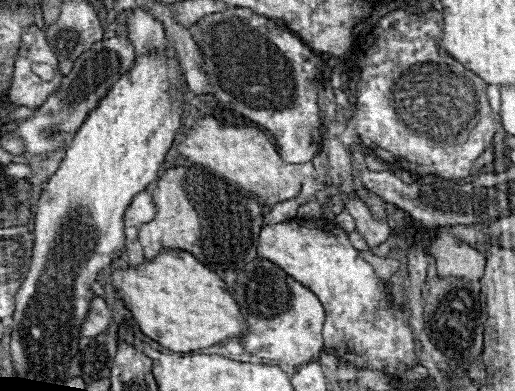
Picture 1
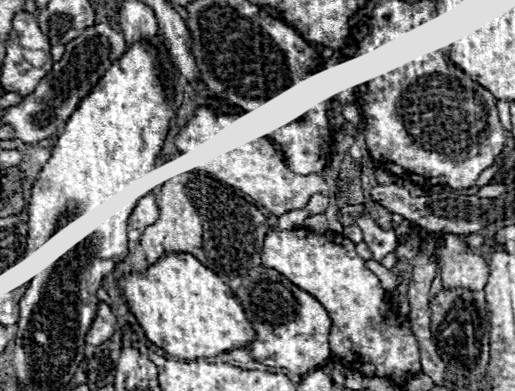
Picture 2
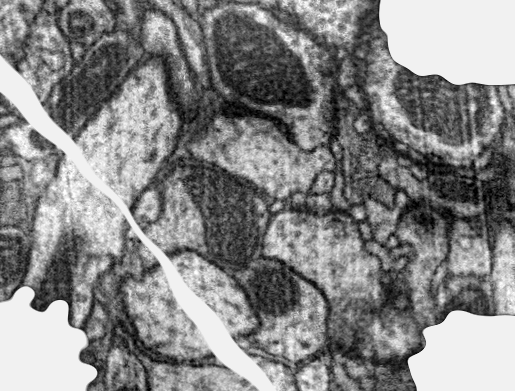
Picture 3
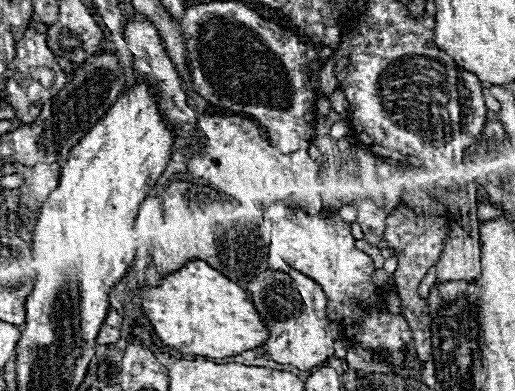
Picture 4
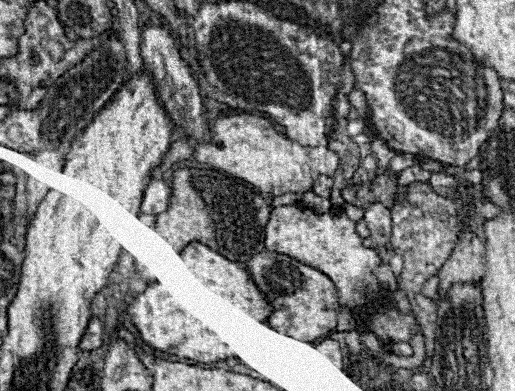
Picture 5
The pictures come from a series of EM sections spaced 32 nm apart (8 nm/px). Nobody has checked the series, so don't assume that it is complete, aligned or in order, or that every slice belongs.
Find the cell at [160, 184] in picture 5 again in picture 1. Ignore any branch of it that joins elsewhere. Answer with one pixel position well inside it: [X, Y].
[141, 211]

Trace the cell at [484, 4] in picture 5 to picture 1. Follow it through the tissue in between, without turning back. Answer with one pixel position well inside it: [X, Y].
[494, 25]

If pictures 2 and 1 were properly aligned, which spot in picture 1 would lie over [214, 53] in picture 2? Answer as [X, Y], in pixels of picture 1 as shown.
[223, 67]

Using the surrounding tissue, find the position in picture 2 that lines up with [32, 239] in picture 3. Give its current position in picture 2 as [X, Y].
[28, 230]

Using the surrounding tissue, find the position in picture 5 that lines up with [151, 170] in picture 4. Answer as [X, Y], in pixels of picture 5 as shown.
[155, 157]

